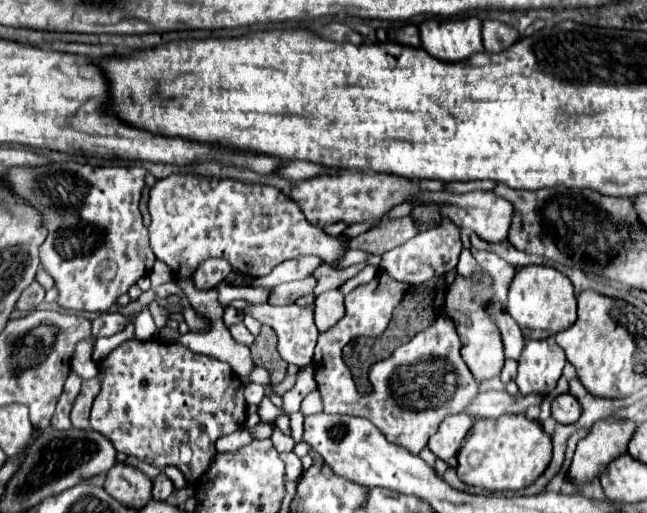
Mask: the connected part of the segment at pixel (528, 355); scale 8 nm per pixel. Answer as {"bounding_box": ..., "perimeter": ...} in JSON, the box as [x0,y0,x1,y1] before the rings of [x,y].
{"bounding_box":[516,341,566,395],"perimeter":[[[526,341],[518,363],[516,385],[522,395],[550,395],[562,375],[562,367],[566,363],[564,351],[550,349],[546,341]]]}

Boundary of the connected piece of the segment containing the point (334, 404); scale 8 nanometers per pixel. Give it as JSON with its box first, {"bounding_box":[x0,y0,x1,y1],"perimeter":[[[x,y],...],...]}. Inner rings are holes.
{"bounding_box":[314,273,478,455],"perimeter":[[[378,273],[370,283],[348,293],[344,317],[318,337],[314,371],[324,413],[364,417],[372,421],[388,441],[406,447],[412,451],[412,455],[418,455],[426,447],[428,439],[438,431],[444,417],[462,413],[466,405],[478,395],[478,383],[472,379],[472,373],[460,357],[460,341],[454,323],[446,315],[438,315],[430,329],[420,331],[408,345],[398,347],[388,359],[374,363],[370,367],[370,383],[374,387],[370,395],[364,395],[356,389],[351,371],[342,361],[342,347],[350,339],[378,337],[386,331],[392,311],[400,303],[406,289],[408,285],[394,281],[386,273]]]}

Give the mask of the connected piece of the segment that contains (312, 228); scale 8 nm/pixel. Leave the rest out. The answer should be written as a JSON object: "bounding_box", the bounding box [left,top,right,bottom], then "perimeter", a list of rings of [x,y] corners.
{"bounding_box":[148,173,348,279],"perimeter":[[[174,173],[166,179],[156,181],[156,185],[150,191],[148,209],[152,217],[152,223],[148,227],[150,247],[154,255],[160,261],[164,261],[180,279],[190,277],[196,271],[196,267],[208,257],[224,257],[234,265],[234,271],[242,271],[252,277],[264,277],[278,263],[300,257],[300,255],[318,255],[324,259],[326,265],[332,265],[344,255],[346,251],[344,243],[348,241],[342,235],[330,237],[320,227],[308,223],[300,207],[276,187],[250,185],[236,179],[202,177],[194,173]]]}

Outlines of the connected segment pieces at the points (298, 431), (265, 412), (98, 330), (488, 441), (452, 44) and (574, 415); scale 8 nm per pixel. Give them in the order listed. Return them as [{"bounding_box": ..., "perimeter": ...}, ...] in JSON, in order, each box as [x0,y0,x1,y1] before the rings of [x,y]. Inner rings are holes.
[{"bounding_box":[289,412,304,443],"perimeter":[[[298,412],[289,415],[289,419],[290,419],[290,429],[291,429],[290,436],[296,443],[299,443],[302,441],[303,437],[304,416],[300,412]]]},{"bounding_box":[258,397,280,423],"perimeter":[[[264,397],[264,401],[260,403],[258,413],[260,413],[260,423],[270,423],[280,415],[280,409],[268,397]]]},{"bounding_box":[92,311,130,337],"perimeter":[[[108,311],[108,313],[102,313],[100,317],[96,317],[92,321],[92,335],[94,337],[108,337],[108,335],[122,331],[128,323],[130,323],[130,317]]]},{"bounding_box":[456,415,552,491],"perimeter":[[[502,415],[498,419],[476,419],[474,421],[464,441],[464,447],[458,451],[456,473],[466,485],[482,487],[486,491],[518,491],[522,487],[532,485],[546,471],[550,459],[552,459],[552,439],[548,433],[544,433],[538,421],[532,421],[524,415]],[[472,455],[480,455],[476,465],[470,463]]]},{"bounding_box":[420,19,484,61],"perimeter":[[[426,19],[420,23],[422,47],[440,61],[464,61],[470,55],[484,51],[480,37],[480,19]]]},{"bounding_box":[552,393,582,423],"perimeter":[[[562,393],[554,399],[552,403],[552,417],[558,421],[558,423],[576,423],[578,417],[582,413],[582,407],[578,403],[578,399],[570,393]]]}]

